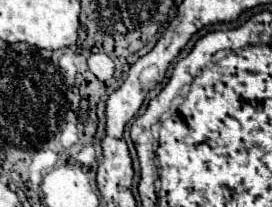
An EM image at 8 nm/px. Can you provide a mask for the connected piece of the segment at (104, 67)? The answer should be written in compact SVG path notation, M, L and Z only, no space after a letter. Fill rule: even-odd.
M104 53L92 55L92 57L88 59L88 67L90 67L90 71L96 75L98 81L108 81L108 79L112 79L112 75L114 75L114 63L112 63L112 59L110 59L108 55L104 55Z

